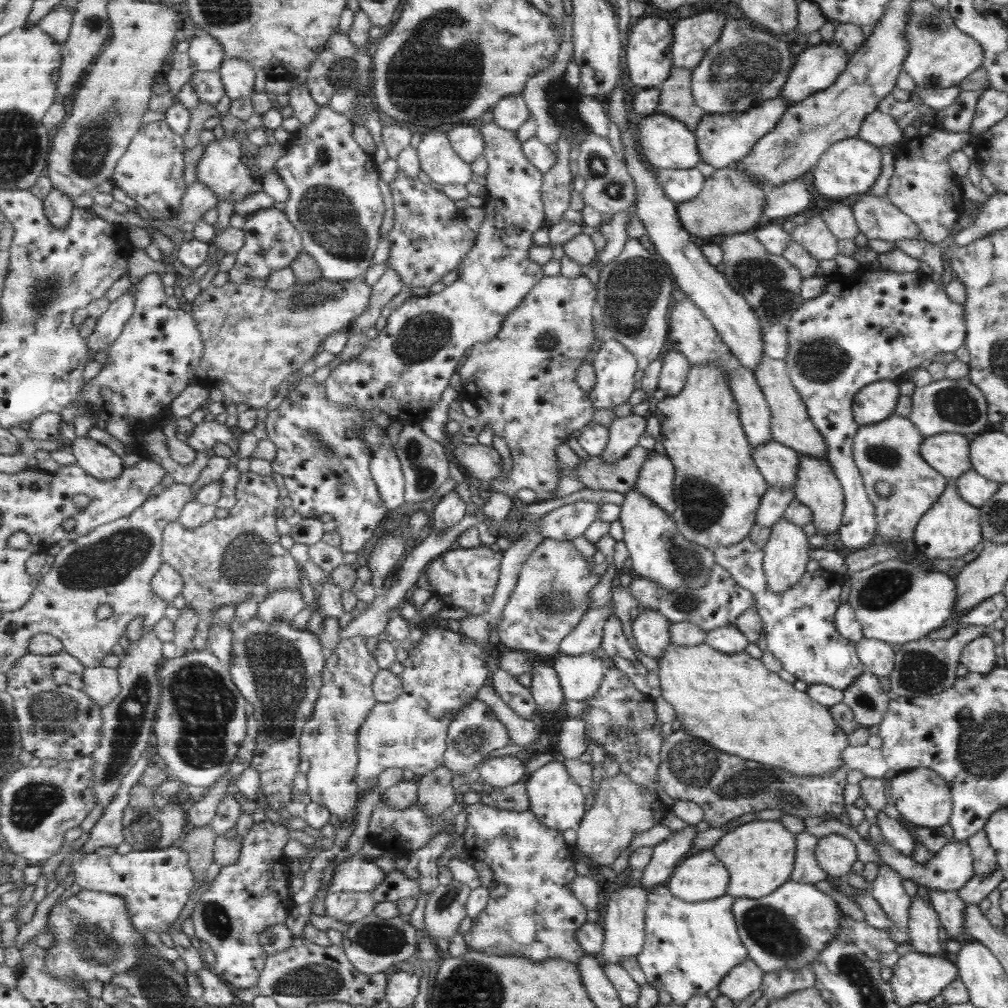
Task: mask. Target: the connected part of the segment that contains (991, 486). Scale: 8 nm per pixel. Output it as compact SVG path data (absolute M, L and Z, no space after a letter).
M973 469L960 475L954 482L960 498L976 508L982 507L984 502L990 499L1000 487L998 482L992 482L984 476L980 476Z

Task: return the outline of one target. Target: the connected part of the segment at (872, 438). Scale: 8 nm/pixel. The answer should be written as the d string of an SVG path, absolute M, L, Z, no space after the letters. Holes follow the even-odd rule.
M894 414L874 424L859 425L855 434L853 460L861 474L866 494L874 504L879 542L906 541L913 537L918 521L938 501L949 481L922 459L920 447L923 439L908 418ZM878 482L890 484L890 495L884 497L876 491Z

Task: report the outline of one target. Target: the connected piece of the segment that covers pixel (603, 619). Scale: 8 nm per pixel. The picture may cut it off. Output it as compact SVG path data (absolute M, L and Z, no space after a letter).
M613 603L608 609L592 610L586 614L582 624L578 625L562 643L561 654L584 655L592 653L604 644L605 626L614 613Z

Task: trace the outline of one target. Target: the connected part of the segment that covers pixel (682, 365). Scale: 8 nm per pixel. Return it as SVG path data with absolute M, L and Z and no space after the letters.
M669 348L664 356L664 371L661 376L659 389L667 395L679 396L687 386L692 364L690 360L678 350Z

